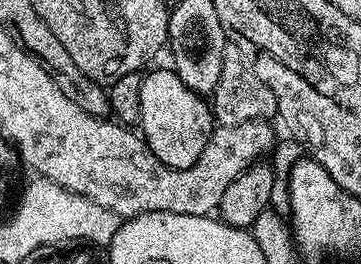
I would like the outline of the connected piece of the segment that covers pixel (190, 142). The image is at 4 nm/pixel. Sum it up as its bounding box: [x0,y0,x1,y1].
[138,69,216,170]

